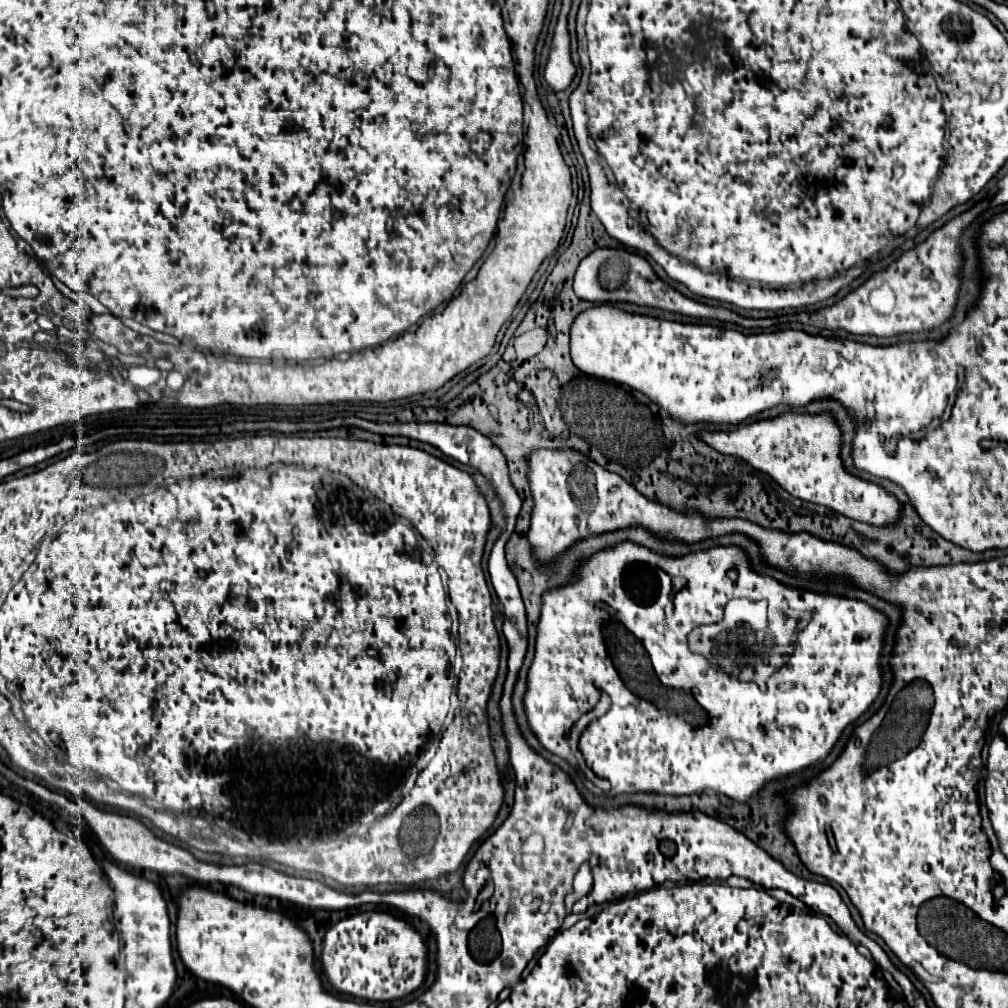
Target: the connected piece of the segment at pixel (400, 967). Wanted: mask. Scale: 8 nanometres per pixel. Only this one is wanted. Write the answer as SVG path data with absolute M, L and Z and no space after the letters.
M365 911L339 921L325 933L321 965L339 993L367 1001L391 1001L421 985L427 969L427 949L423 937L407 921L383 911Z

